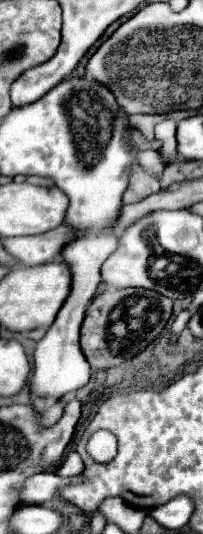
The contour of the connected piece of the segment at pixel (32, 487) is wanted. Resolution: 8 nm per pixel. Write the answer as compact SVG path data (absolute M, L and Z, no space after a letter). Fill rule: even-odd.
M40 472L28 478L20 490L22 504L44 504L46 500L52 500L54 494L58 494L60 486L68 486L70 482L80 482L80 476L74 478L62 478L54 472Z

